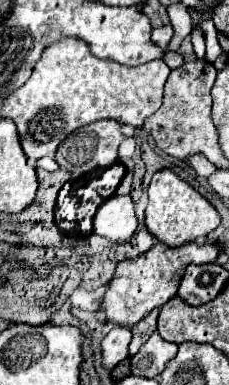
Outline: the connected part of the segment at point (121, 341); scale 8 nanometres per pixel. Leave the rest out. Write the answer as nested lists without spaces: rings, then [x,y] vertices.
[[[114,325],[110,333],[102,341],[102,357],[104,357],[104,367],[112,369],[116,367],[122,359],[128,357],[128,345],[132,339],[132,329],[124,325]]]

